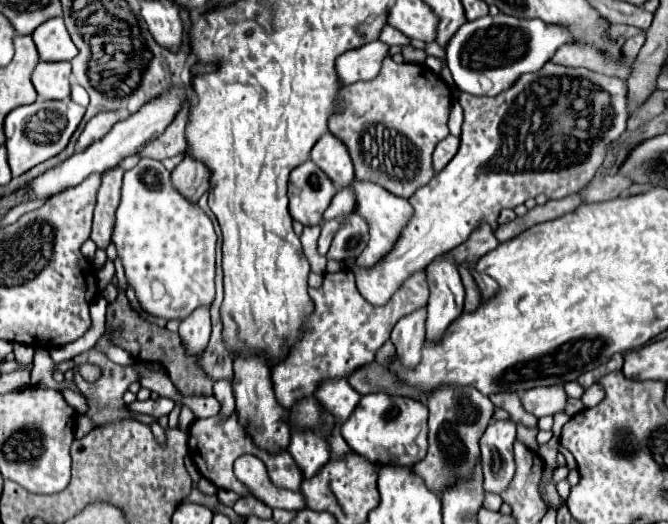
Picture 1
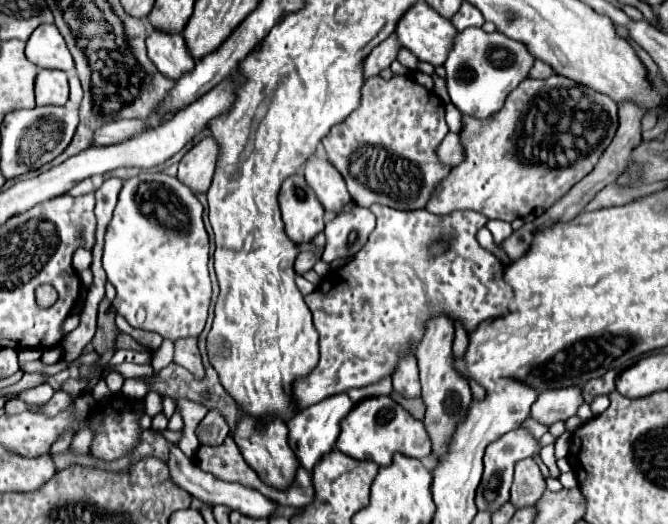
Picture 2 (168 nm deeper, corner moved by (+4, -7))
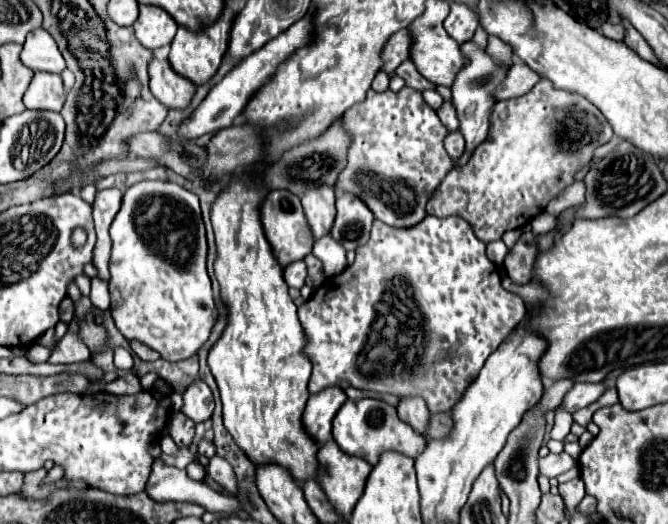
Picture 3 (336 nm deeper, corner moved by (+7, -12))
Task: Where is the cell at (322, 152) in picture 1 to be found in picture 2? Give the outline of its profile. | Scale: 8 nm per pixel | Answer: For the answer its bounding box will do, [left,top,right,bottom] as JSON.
[305,157,351,213]

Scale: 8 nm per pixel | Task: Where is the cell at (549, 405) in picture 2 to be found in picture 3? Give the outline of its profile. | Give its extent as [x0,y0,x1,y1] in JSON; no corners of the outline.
[560,382,606,414]

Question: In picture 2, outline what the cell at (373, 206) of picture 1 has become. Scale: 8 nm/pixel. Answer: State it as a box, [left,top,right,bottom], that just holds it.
[293,205,513,409]

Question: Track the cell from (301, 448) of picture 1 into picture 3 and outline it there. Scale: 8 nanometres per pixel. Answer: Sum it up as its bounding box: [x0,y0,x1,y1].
[302,386,348,444]

